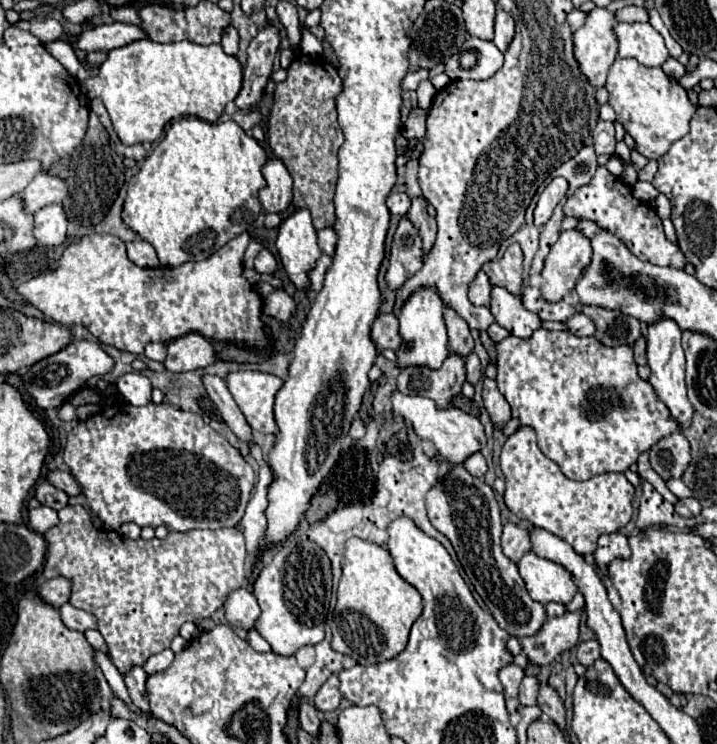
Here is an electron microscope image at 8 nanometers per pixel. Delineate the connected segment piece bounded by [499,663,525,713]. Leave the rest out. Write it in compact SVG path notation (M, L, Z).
M515 663L503 667L499 671L499 679L503 683L503 689L505 689L505 703L507 703L507 709L509 713L517 711L519 709L519 701L517 701L517 693L519 693L519 685L521 685L521 679L523 679L523 669Z

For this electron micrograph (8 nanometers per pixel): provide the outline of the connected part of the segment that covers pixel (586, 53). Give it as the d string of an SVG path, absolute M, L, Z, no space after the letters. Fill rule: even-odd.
M595 7L585 25L573 33L575 57L593 87L603 87L607 71L617 57L617 35L613 31L615 13Z

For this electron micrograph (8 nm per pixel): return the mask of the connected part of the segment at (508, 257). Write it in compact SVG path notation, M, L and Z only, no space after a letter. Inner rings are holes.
M511 243L503 257L483 265L483 271L493 285L505 287L515 297L523 297L523 251L519 243Z

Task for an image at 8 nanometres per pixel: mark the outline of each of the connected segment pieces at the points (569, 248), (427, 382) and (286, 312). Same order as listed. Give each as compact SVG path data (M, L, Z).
M563 231L545 259L543 297L547 301L563 299L589 265L591 253L591 241L581 231Z
M449 355L445 359L445 365L437 371L431 369L403 369L397 379L397 389L405 395L413 397L429 397L435 401L437 409L451 407L451 399L461 393L461 385L465 383L465 361L457 355Z
M275 291L263 299L263 315L287 323L297 311L297 301L287 291Z

